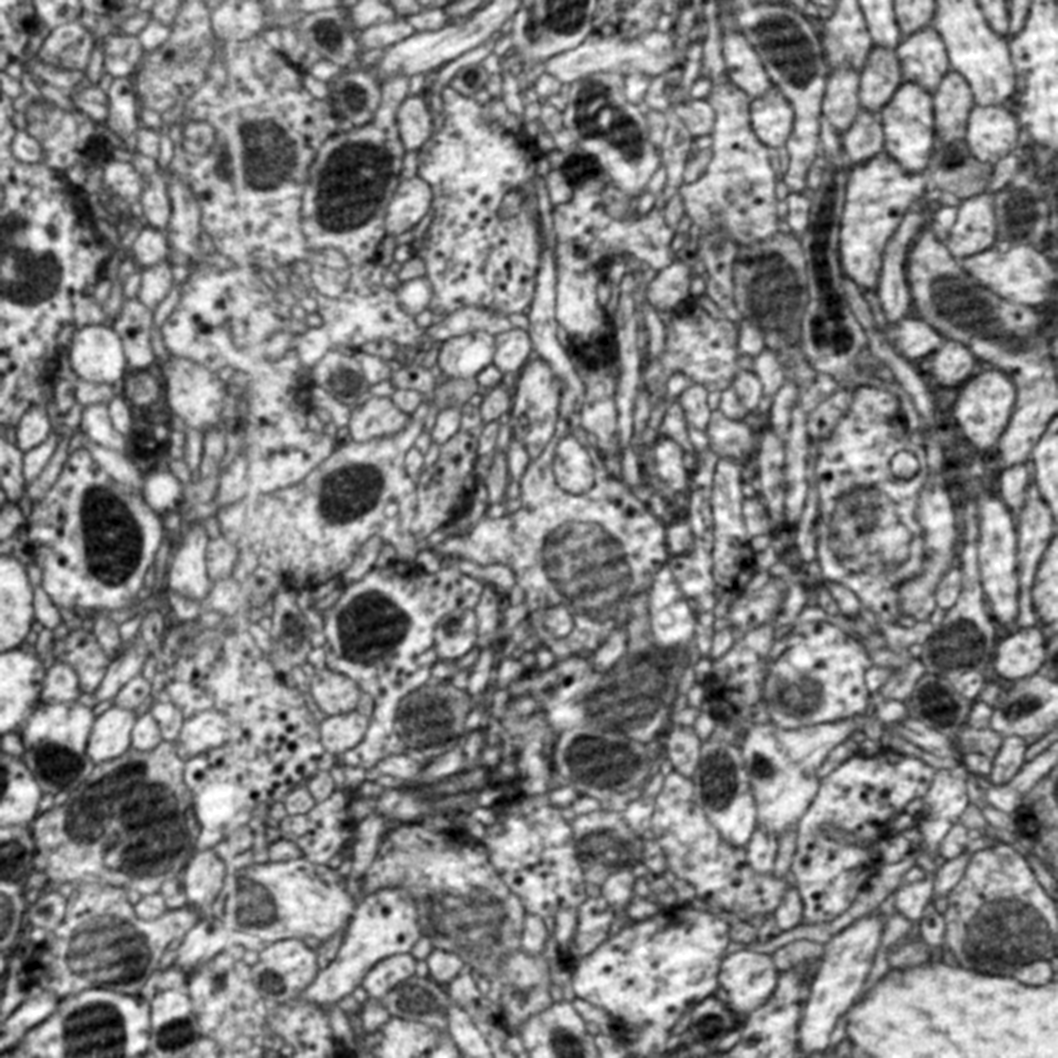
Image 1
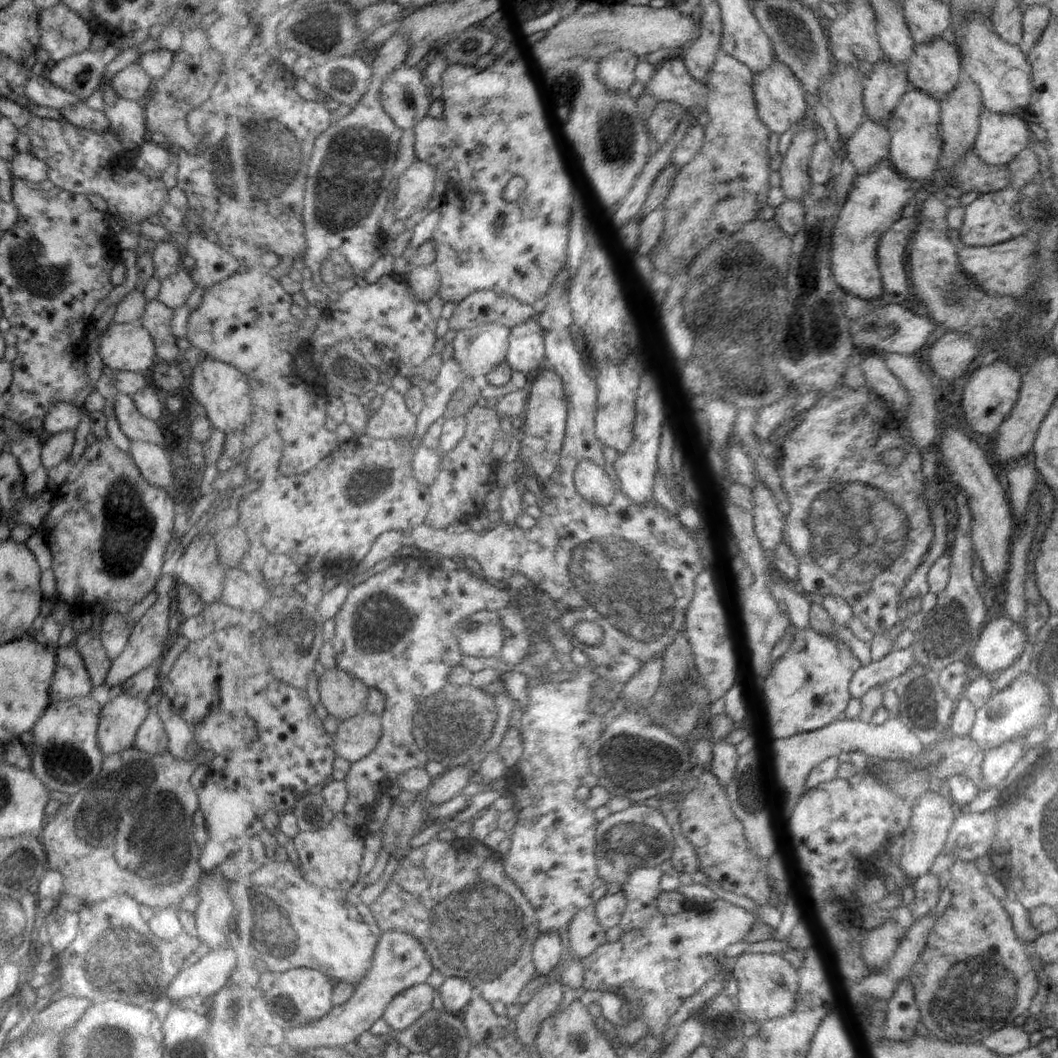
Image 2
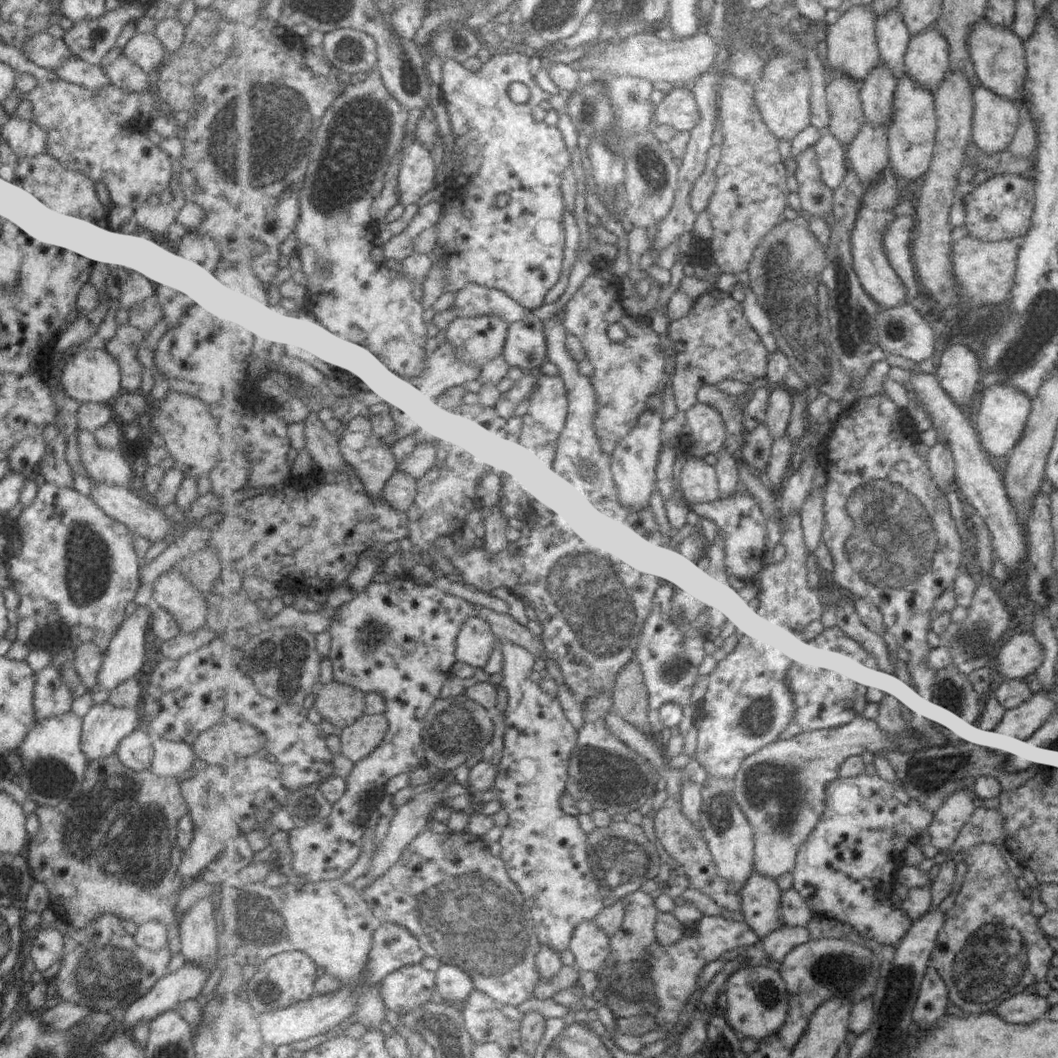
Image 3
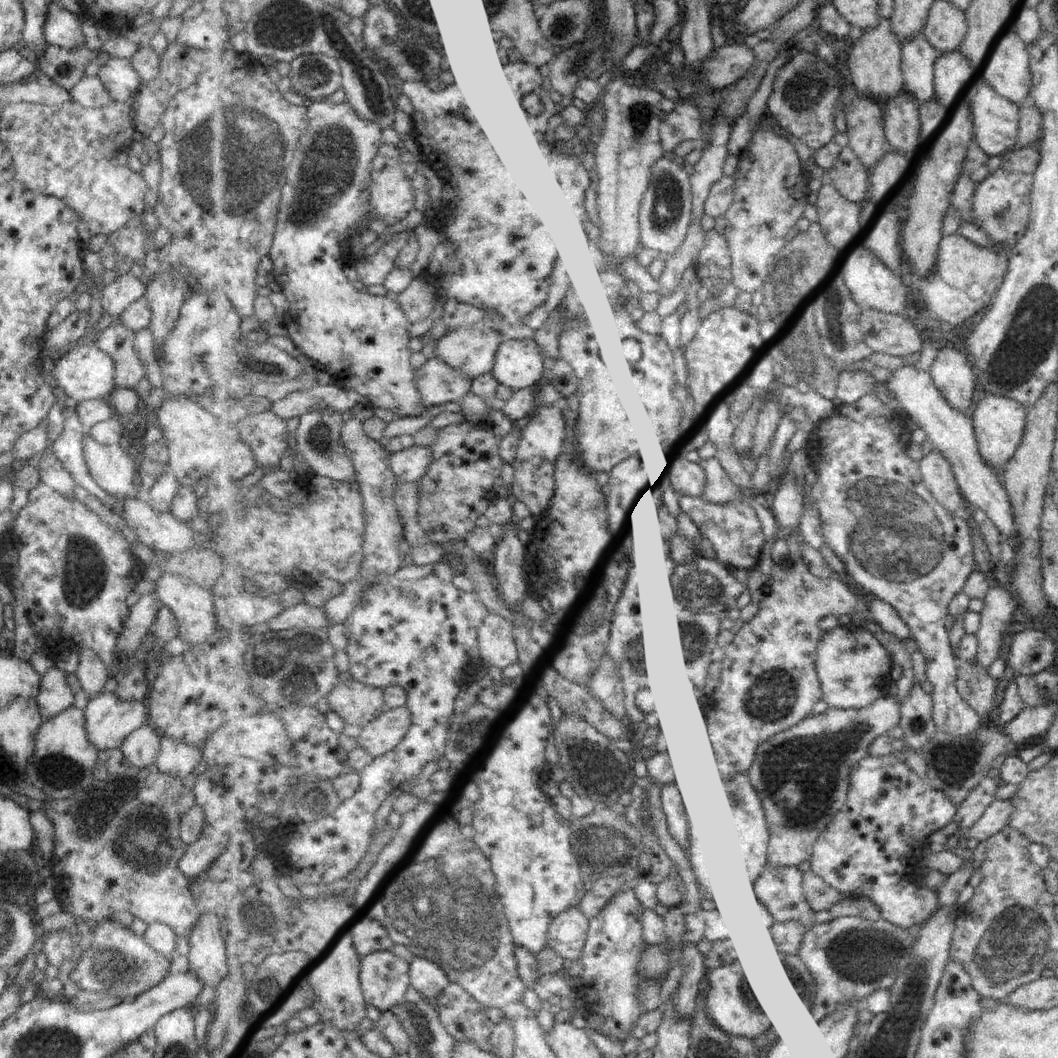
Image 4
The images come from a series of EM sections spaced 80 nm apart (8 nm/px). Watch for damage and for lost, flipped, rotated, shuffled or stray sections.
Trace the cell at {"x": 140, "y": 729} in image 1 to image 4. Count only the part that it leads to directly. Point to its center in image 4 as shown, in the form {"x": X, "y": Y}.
{"x": 141, "y": 746}

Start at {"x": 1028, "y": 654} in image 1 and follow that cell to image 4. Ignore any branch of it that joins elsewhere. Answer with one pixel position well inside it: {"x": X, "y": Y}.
{"x": 1032, "y": 652}

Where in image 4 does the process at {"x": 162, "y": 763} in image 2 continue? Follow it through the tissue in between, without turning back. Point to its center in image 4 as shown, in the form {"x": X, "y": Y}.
{"x": 117, "y": 846}

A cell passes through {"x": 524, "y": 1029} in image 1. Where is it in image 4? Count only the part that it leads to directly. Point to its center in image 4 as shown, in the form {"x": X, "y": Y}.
{"x": 578, "y": 1054}

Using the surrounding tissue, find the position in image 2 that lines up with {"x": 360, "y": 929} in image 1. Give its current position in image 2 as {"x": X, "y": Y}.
{"x": 377, "y": 961}

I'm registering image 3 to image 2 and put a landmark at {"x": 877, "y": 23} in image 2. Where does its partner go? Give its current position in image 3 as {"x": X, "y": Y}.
{"x": 874, "y": 14}

